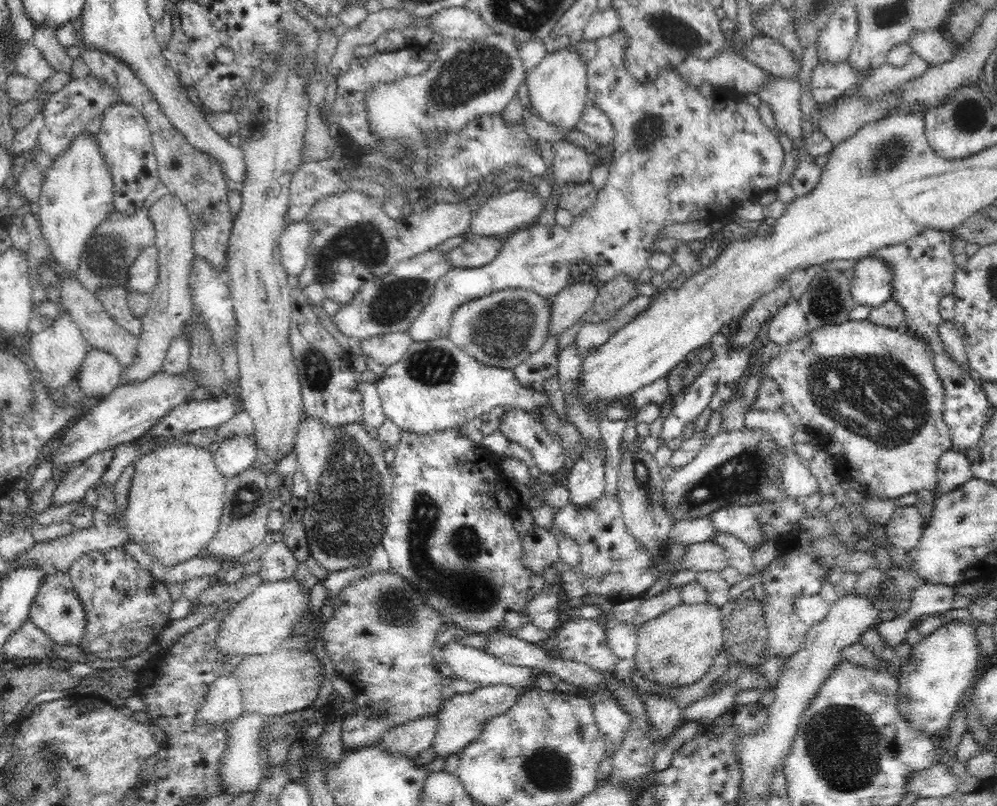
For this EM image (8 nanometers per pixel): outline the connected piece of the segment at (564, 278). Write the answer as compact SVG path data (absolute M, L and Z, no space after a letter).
M618 30L610 33L609 35L597 38L596 40L586 41L582 39L576 44L569 45L568 49L574 49L578 51L578 55L584 59L584 65L586 65L586 94L587 102L596 105L602 109L602 112L608 116L611 120L612 126L614 126L615 136L613 137L613 159L609 164L609 177L604 186L597 191L597 197L594 204L590 205L590 208L586 209L581 215L573 218L572 224L569 227L562 227L560 225L548 226L536 222L531 226L524 229L518 229L515 232L509 234L507 240L504 241L502 248L498 251L498 254L484 266L480 268L452 268L445 275L442 275L435 284L433 295L430 297L429 303L421 310L420 316L410 324L408 328L408 335L414 342L426 342L428 340L434 340L438 338L449 337L449 322L453 316L453 312L462 304L470 302L471 300L488 296L491 292L498 292L505 288L522 288L532 289L532 291L540 294L544 299L553 300L553 298L564 288L568 282L570 282L569 274L574 267L572 264L576 262L586 262L588 266L592 266L596 270L596 276L600 278L604 283L612 280L616 276L628 276L634 282L636 286L638 284L638 276L642 274L642 270L646 270L648 266L648 258L652 256L655 250L652 249L654 242L658 240L658 234L666 228L666 226L672 226L672 224L684 224L684 222L696 222L696 220L704 219L706 223L720 220L720 217L724 214L733 214L744 201L756 201L764 192L774 190L778 185L778 174L782 168L784 160L784 147L780 142L780 137L775 136L766 125L760 115L758 109L752 106L744 100L743 95L735 92L730 88L720 88L716 92L716 96L712 96L710 99L704 97L702 92L696 87L686 83L686 79L678 73L676 67L666 67L660 69L657 77L647 83L638 83L636 79L632 78L632 75L626 71L626 65L624 65L624 54L626 54L626 33Z

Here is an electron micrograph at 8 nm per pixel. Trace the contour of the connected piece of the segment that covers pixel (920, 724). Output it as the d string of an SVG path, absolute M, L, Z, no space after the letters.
M973 620L946 623L913 645L911 657L900 665L898 709L904 719L910 721L915 732L930 738L947 732L950 718L959 708L962 693L977 678L980 650L976 627L977 623Z

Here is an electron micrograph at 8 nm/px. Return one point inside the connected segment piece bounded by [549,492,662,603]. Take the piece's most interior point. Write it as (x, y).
(613, 565)

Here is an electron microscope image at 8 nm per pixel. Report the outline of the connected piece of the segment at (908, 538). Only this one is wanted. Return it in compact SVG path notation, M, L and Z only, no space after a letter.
M898 504L891 519L884 525L886 536L892 546L909 551L914 548L925 528L924 518L920 515L916 504Z

